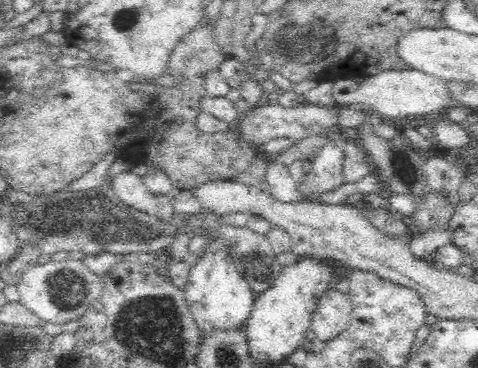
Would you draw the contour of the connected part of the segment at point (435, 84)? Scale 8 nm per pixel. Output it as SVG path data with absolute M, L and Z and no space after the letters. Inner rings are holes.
M386 70L366 77L366 81L357 86L350 78L338 78L334 81L332 89L337 105L345 106L351 103L362 103L366 109L382 119L418 119L420 117L446 115L451 108L458 108L458 103L451 99L447 90L447 83L438 77L424 73L420 70Z

